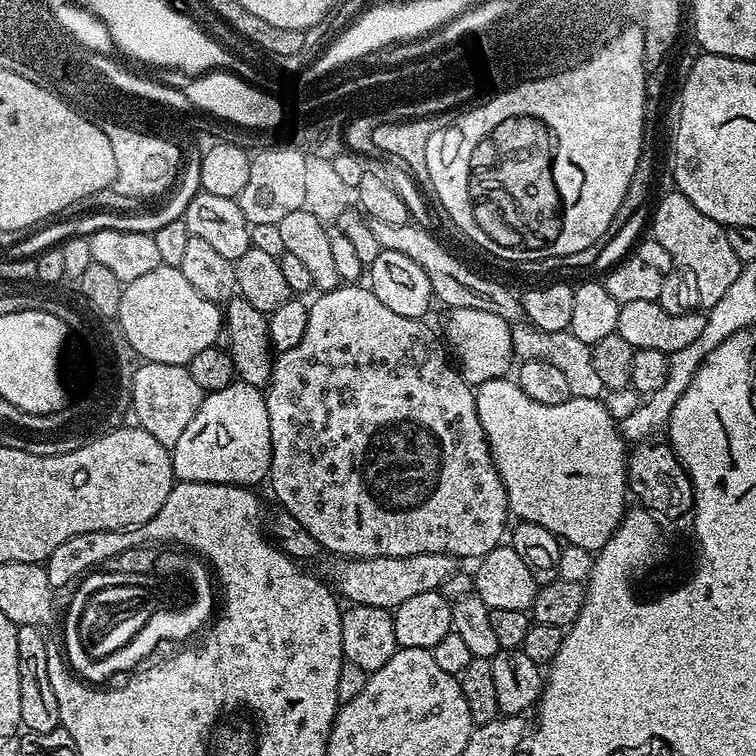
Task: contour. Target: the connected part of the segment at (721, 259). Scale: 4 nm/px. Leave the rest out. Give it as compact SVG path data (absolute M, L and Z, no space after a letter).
M669 190L669 192L657 202L656 209L652 212L651 239L656 240L658 246L662 246L662 250L666 250L666 254L670 254L673 265L675 265L679 271L681 268L682 271L689 272L689 274L692 275L692 284L696 287L696 292L665 291L658 303L670 314L711 310L718 302L718 298L722 298L722 294L726 294L730 289L736 287L736 279L738 278L742 265L734 254L734 249L730 247L730 241L726 238L727 233L728 228L725 227L725 225L714 222L714 218L706 218L706 214L702 214L702 210L698 210L698 206L694 206L694 202L690 202L690 198L686 198L680 192Z

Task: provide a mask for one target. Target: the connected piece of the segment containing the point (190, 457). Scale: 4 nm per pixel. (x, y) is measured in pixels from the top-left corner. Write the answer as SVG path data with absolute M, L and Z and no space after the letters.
M237 379L226 390L209 392L198 406L198 414L190 418L190 426L182 438L171 448L172 474L177 481L214 482L215 484L238 484L257 486L265 483L272 470L272 443L270 442L270 414L265 393L250 386L245 380Z

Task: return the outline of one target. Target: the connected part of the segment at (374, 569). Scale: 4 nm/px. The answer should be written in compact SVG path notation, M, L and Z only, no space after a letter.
M410 554L409 556L375 556L374 558L340 558L332 568L335 591L349 605L378 606L395 610L417 594L439 592L440 587L458 571L458 560L446 554Z

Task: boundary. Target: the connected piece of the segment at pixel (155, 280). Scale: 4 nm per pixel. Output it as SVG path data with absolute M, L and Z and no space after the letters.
M158 267L150 270L150 274L142 274L142 278L134 278L124 285L122 302L118 306L115 319L120 320L118 330L134 346L137 357L144 362L166 362L167 364L187 365L194 358L194 354L213 347L216 340L222 336L222 308L221 305L210 302L186 282L179 268Z

